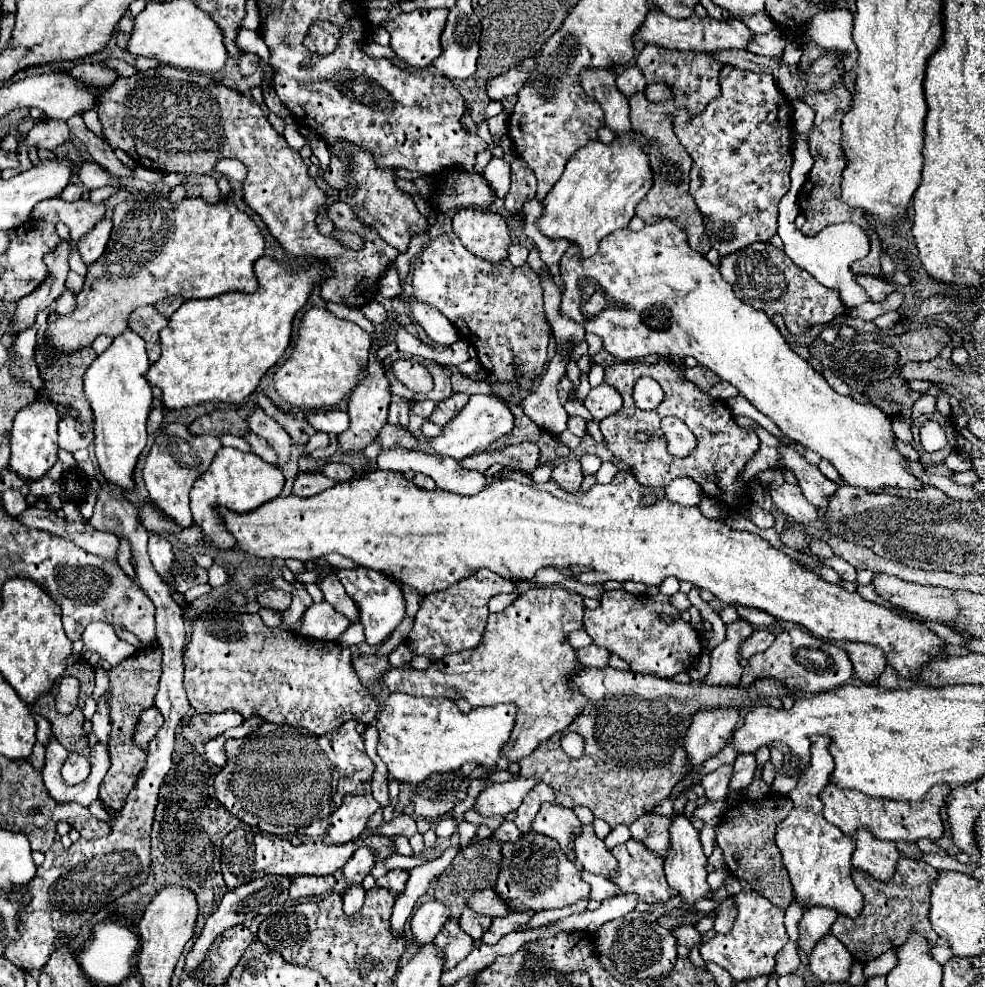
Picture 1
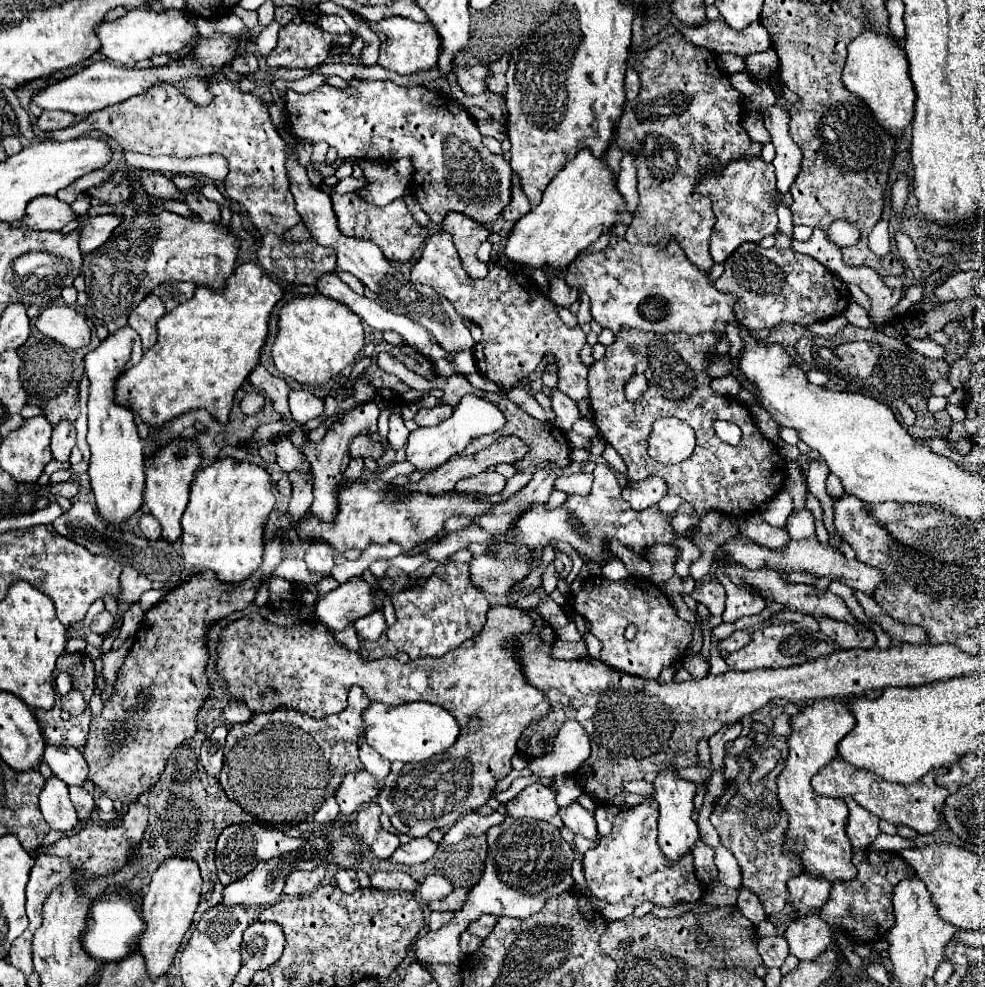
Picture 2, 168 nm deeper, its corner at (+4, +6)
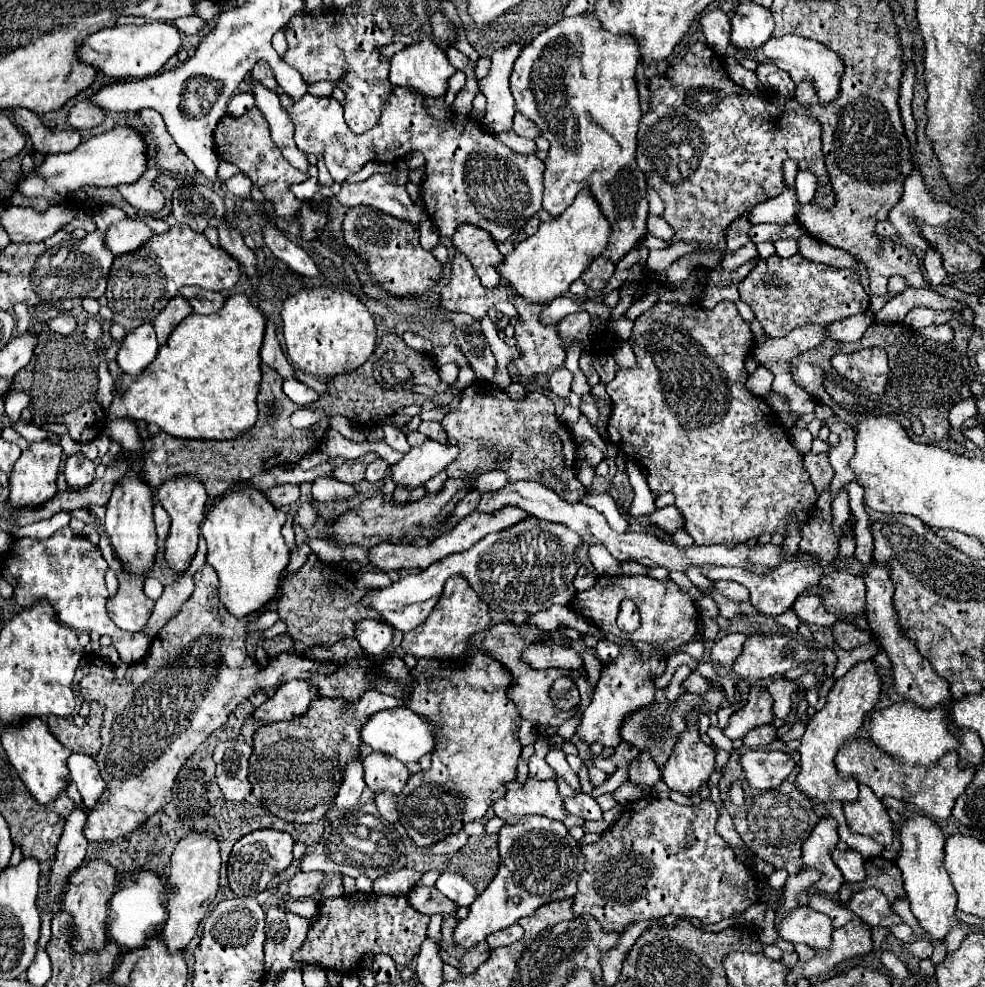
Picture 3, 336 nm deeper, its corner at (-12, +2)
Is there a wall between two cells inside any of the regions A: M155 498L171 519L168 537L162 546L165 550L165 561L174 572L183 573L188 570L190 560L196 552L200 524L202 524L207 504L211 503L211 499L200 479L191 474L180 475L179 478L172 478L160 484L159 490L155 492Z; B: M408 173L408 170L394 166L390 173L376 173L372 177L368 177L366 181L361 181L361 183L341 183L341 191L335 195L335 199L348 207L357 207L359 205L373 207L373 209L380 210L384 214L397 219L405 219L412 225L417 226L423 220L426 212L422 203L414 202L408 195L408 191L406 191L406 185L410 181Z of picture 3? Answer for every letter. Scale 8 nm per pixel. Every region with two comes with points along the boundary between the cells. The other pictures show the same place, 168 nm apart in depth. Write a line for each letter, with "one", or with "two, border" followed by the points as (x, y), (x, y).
A: one
B: one

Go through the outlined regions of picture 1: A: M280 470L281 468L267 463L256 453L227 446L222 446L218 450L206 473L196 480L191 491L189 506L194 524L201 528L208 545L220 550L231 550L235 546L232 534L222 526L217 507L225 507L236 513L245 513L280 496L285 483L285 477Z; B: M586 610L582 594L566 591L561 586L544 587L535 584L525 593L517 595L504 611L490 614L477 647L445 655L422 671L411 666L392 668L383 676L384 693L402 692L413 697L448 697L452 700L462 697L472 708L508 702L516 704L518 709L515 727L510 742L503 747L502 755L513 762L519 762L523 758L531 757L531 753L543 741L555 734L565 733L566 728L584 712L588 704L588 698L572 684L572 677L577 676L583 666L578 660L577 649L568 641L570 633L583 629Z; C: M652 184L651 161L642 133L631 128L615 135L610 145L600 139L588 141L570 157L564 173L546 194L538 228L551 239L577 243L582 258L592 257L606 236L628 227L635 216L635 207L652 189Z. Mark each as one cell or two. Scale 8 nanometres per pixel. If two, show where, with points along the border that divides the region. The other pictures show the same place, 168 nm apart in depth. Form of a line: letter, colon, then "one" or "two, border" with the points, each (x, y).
A: one
B: one
C: one

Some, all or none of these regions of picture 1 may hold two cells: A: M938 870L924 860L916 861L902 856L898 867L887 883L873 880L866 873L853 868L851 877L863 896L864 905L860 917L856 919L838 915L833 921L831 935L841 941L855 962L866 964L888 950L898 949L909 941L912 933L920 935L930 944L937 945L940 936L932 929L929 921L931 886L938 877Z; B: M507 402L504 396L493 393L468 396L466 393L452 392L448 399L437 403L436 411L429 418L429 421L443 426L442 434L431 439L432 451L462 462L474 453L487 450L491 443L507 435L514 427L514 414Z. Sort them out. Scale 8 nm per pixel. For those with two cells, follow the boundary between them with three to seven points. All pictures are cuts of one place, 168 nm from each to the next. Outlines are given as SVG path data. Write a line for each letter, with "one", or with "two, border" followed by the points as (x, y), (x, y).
A: one
B: two, border (470, 396), (464, 406), (443, 426)

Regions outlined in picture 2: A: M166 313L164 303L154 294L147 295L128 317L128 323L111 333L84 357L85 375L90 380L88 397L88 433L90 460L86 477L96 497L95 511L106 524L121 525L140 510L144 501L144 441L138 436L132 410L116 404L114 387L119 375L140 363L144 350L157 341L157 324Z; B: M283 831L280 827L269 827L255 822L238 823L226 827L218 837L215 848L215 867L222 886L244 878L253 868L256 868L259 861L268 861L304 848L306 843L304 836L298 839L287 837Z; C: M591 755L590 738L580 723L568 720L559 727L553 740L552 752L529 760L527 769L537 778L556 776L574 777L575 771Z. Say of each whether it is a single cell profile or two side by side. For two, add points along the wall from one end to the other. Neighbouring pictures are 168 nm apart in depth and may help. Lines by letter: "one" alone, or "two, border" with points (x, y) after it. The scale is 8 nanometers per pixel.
A: two, border (126, 324), (140, 337), (144, 349)
B: one
C: one

